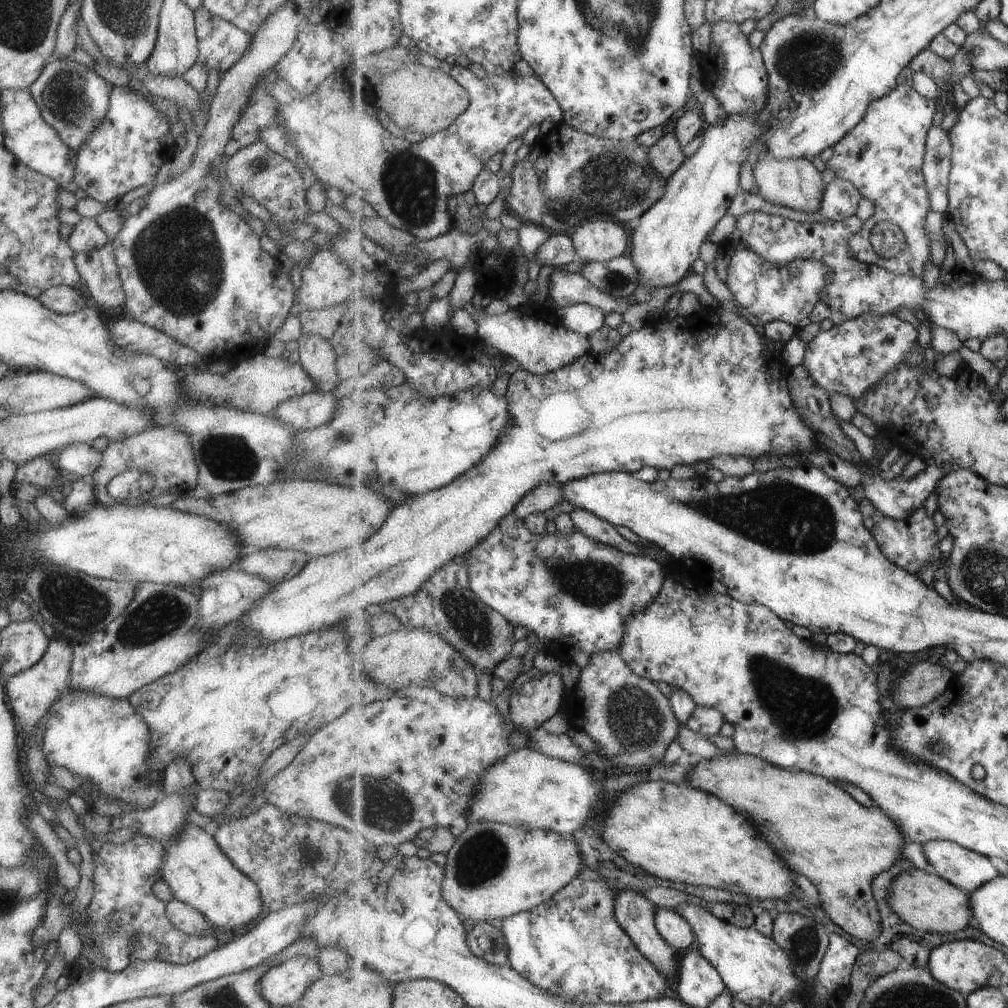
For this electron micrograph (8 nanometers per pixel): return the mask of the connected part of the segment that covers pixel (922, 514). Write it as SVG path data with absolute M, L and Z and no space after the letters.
M921 506L919 510L915 510L915 512L910 515L910 518L905 518L905 520L895 520L895 518L885 516L885 514L876 510L872 515L874 525L870 531L873 537L876 538L877 544L880 545L881 552L883 552L893 564L908 569L909 572L918 575L919 572L917 572L917 570L919 570L925 562L937 562L937 564L941 564L942 567L945 566L946 557L943 555L943 552L941 552L941 540L939 540L939 534L937 534L939 527L935 526L932 517L933 514L927 514L927 510L925 510L924 506Z

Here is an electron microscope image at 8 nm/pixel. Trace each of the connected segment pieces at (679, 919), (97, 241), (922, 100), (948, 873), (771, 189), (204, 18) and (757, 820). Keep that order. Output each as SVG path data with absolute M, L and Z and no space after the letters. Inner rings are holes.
M659 908L656 914L657 929L675 950L687 950L696 941L691 924L675 909Z
M82 218L72 227L73 232L67 236L66 244L74 253L91 252L107 244L108 239L93 218Z
M905 68L901 72L899 84L893 92L885 94L878 100L873 100L870 109L865 114L865 119L849 132L835 147L832 148L832 156L825 163L828 168L833 170L836 177L842 180L850 181L855 184L861 195L874 202L876 211L863 224L863 228L859 232L855 232L852 238L849 238L849 250L851 256L857 258L860 262L875 264L886 270L895 272L896 274L909 274L909 276L923 276L925 272L925 264L931 258L931 238L925 232L925 222L928 215L932 211L931 197L929 196L928 186L925 184L924 176L924 160L926 154L926 142L929 136L929 130L933 128L933 118L937 112L937 102L925 98L923 94L919 94L915 90L915 82L913 82L913 70ZM881 220L889 220L893 224L897 224L905 230L907 238L907 248L903 253L892 258L884 258L875 252L872 241L871 232Z
M930 841L923 846L923 851L937 875L963 892L973 893L983 884L1002 876L1001 870L994 864L994 858L950 841Z
M761 158L753 160L752 172L755 179L755 186L757 187L756 195L763 200L770 202L773 205L791 208L795 211L805 213L820 212L822 202L825 200L825 192L828 184L823 182L823 176L815 164L807 158L785 158L785 160L777 160L777 158Z
M199 6L194 11L194 28L197 40L197 59L207 74L212 70L220 75L227 72L237 60L249 52L253 36L235 28L219 16L213 16Z
M729 754L717 756L713 760L694 761L693 764L687 783L693 788L701 788L719 796L721 800L729 802L737 812L743 812L749 820L753 820L755 828L759 828L764 836L769 836L769 844L773 844L773 848L781 852L781 858L795 873L807 876L817 886L821 906L851 939L861 938L869 942L879 936L879 932L883 930L883 922L874 898L873 882L897 860L905 858L902 850L904 839L908 839L885 808L881 808L879 804L875 808L865 808L849 792L837 786L834 780L812 773L794 772L789 768L777 768L767 760L752 755Z

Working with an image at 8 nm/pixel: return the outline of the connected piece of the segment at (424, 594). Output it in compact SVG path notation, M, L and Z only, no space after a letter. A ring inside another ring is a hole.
M449 562L437 568L433 576L417 590L416 594L401 596L376 608L397 616L409 630L425 628L443 636L449 644L459 648L459 652L475 664L477 671L494 676L494 671L513 648L515 627L499 612L489 608L470 586L468 568L457 562Z

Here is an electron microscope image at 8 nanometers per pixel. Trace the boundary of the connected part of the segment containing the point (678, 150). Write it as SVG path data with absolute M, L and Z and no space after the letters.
M669 132L649 149L649 162L663 180L669 180L683 166L685 154L675 132Z

